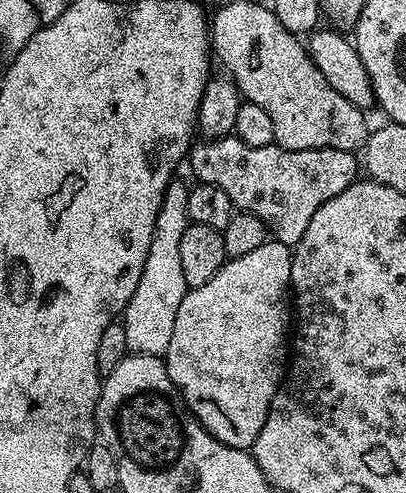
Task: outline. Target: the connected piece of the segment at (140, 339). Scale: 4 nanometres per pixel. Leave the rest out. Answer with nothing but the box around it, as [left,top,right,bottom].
[122,180,191,355]

